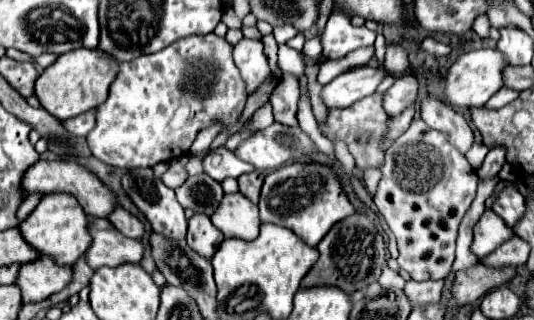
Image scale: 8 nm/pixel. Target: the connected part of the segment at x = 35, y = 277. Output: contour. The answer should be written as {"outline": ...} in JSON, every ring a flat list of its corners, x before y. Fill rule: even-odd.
{"outline":[[38,258,36,262,22,264,16,276,16,286,22,292,22,304,42,302,60,292,72,278,70,266,58,266,52,258]]}

